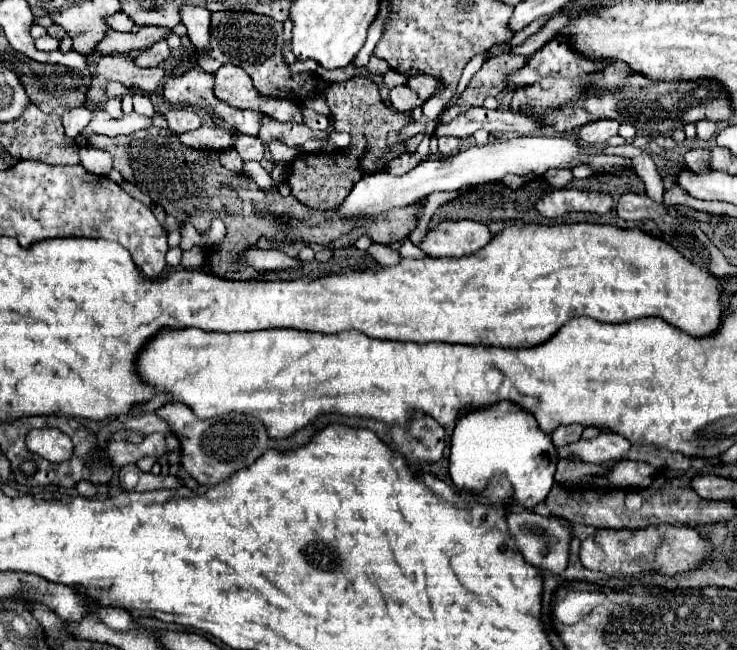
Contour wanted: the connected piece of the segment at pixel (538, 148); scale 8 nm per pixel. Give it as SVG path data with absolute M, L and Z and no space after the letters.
M524 136L510 140L496 140L484 146L472 146L462 150L450 158L428 158L410 172L402 176L394 176L390 172L378 172L360 178L352 192L342 200L336 208L342 218L354 216L374 216L380 212L388 212L388 208L402 208L408 204L416 204L422 196L430 196L436 190L458 190L464 184L482 184L502 180L506 174L538 174L542 176L550 168L574 168L580 164L592 166L596 172L622 172L630 168L630 158L622 156L580 156L578 144L566 138L550 138L550 136Z

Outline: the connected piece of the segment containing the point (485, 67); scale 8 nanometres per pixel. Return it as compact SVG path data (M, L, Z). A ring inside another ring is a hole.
M500 54L500 56L488 58L482 64L482 68L472 76L470 84L466 86L462 96L456 100L456 104L452 104L440 116L440 124L446 124L446 122L454 120L458 114L462 114L470 108L482 106L486 96L502 94L506 90L506 78L524 68L524 64L526 64L526 58L516 56L516 54Z

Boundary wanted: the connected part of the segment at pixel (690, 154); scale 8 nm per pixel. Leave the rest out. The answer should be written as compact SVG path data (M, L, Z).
M696 148L696 150L688 150L684 154L684 162L690 166L690 170L698 172L698 174L706 174L708 170L708 148Z

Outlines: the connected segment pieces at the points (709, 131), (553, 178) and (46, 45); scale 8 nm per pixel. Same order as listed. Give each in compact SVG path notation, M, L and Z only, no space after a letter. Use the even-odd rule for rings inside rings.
M710 120L698 122L696 128L698 128L698 138L700 138L700 140L710 140L710 138L716 136L716 124L710 122Z
M560 170L560 172L548 172L548 176L544 176L546 182L554 188L566 188L568 182L572 180L572 172L570 170Z
M48 34L35 39L34 44L39 51L51 52L59 49L59 42Z

